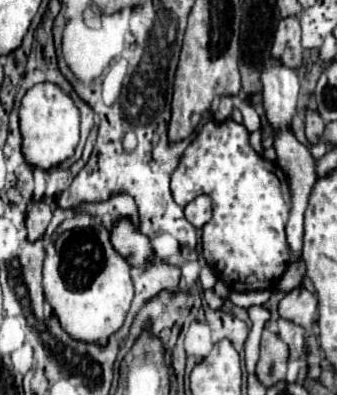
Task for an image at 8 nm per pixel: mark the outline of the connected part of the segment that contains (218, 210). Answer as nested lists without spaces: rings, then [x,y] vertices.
[[[211,117],[203,129],[197,133],[197,137],[189,143],[189,147],[185,149],[183,153],[183,161],[179,161],[179,169],[175,169],[173,177],[171,177],[171,193],[173,193],[173,199],[179,203],[179,205],[187,205],[191,199],[195,199],[197,195],[209,195],[211,197],[211,203],[213,203],[213,219],[203,227],[203,257],[205,261],[209,263],[211,269],[215,269],[217,277],[231,289],[231,291],[269,291],[269,289],[275,289],[277,283],[279,283],[279,277],[285,273],[291,257],[289,257],[289,247],[287,247],[287,241],[285,241],[285,223],[287,223],[287,217],[289,217],[289,209],[291,209],[291,197],[289,197],[289,189],[287,189],[287,177],[285,173],[281,171],[281,167],[275,163],[275,161],[267,161],[263,155],[259,155],[251,143],[249,143],[249,131],[243,123],[237,123],[233,121],[231,117],[227,117],[225,121],[221,123],[215,123],[215,119]]]

